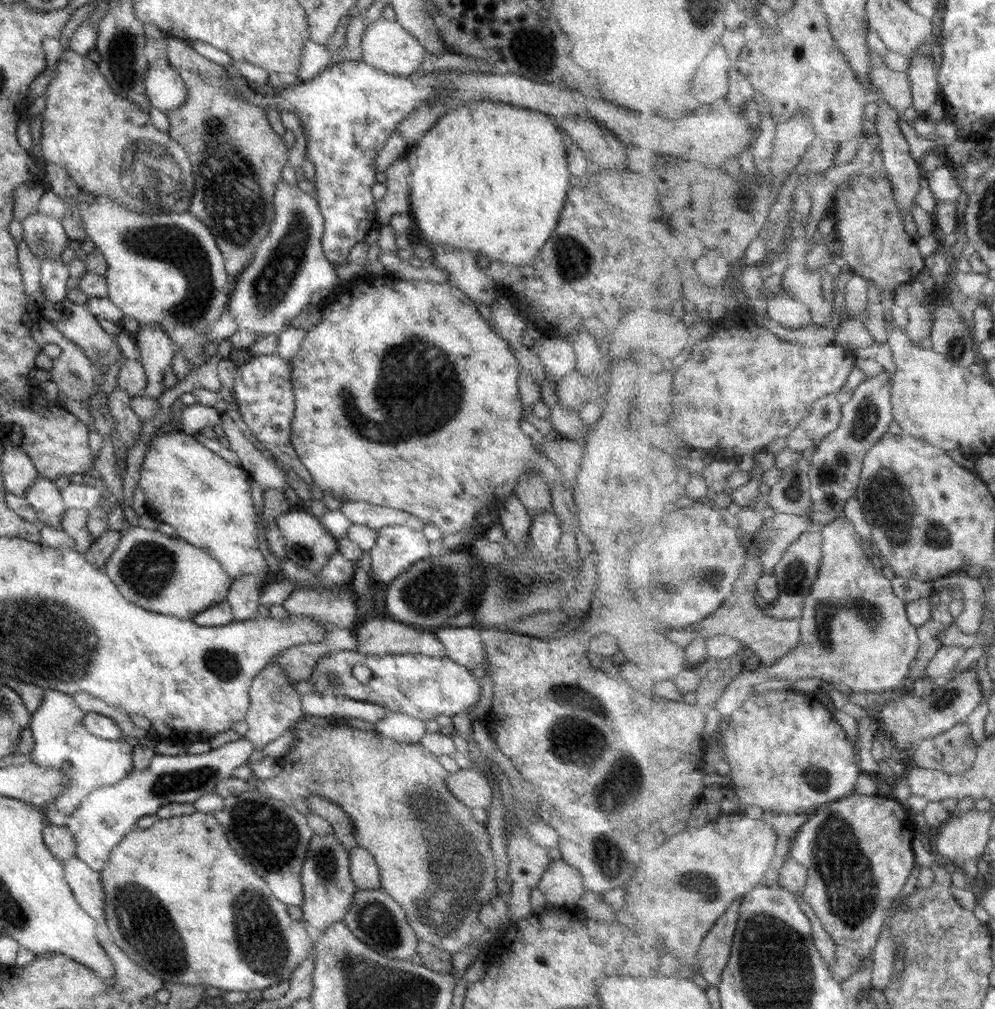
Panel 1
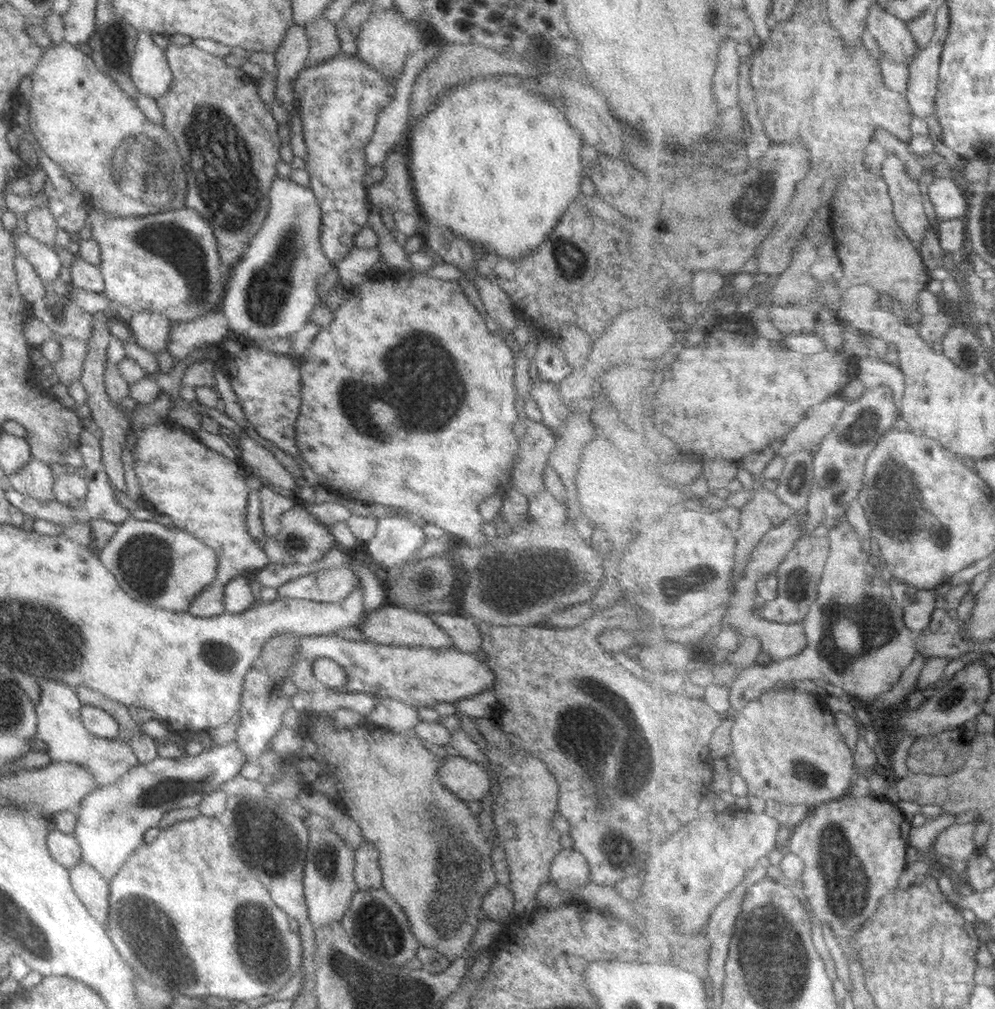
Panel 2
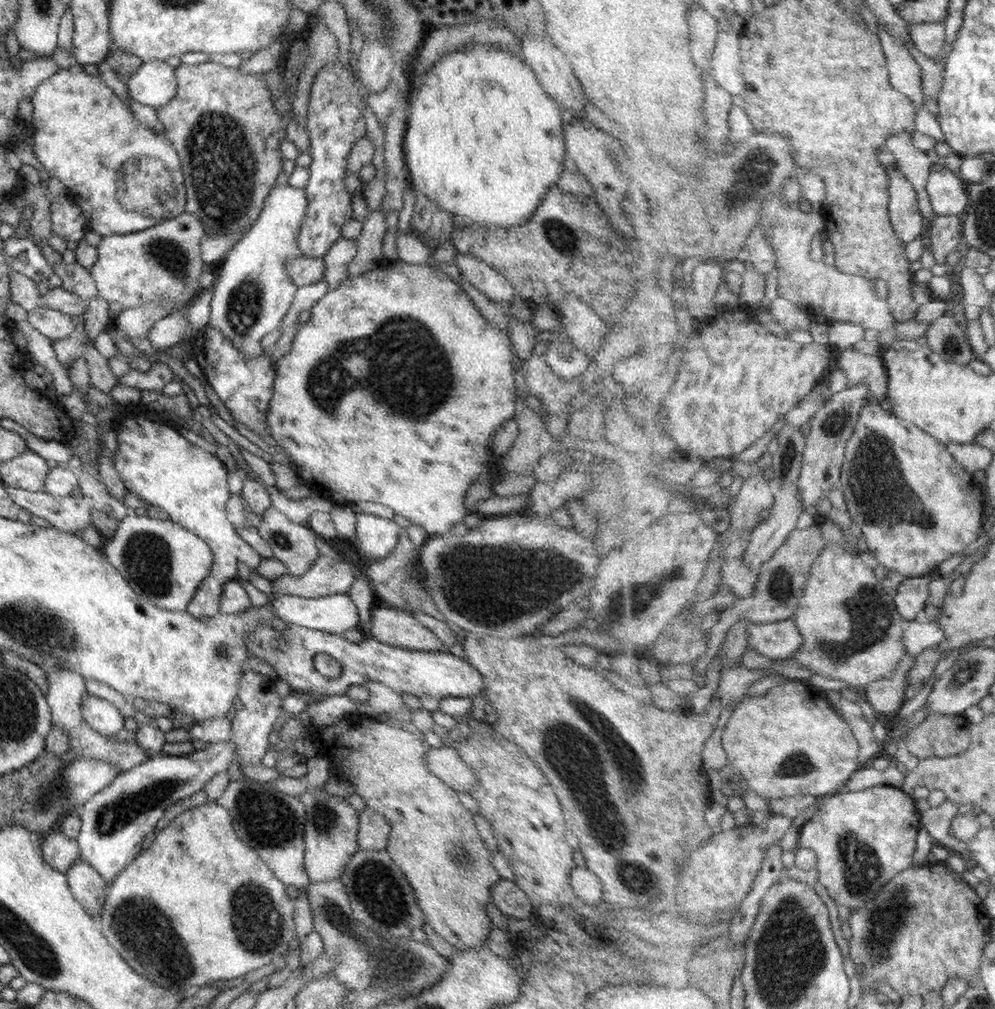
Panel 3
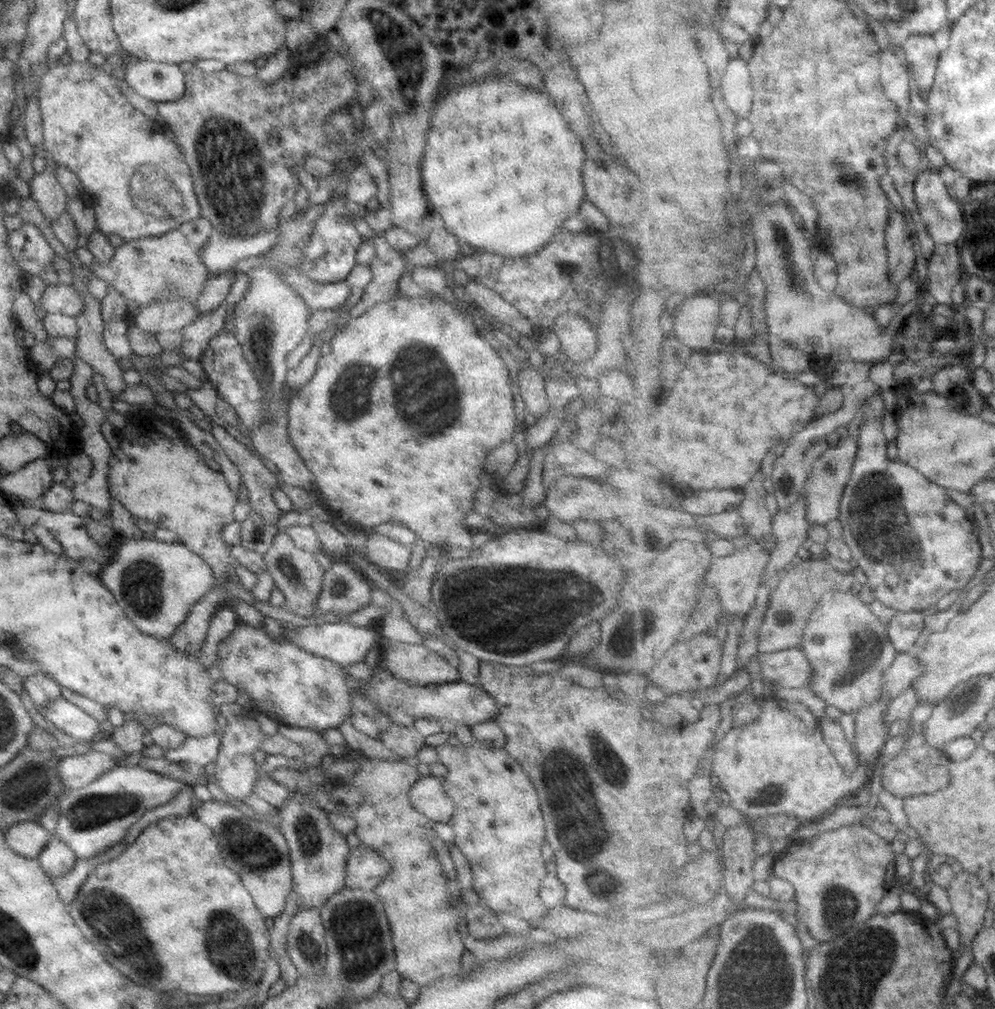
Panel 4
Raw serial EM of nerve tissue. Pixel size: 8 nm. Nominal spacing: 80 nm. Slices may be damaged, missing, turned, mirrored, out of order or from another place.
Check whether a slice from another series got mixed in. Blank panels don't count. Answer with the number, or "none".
none

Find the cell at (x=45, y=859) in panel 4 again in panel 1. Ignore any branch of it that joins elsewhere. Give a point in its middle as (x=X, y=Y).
(x=85, y=884)

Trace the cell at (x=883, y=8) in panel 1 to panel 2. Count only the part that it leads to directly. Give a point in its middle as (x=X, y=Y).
(x=893, y=35)

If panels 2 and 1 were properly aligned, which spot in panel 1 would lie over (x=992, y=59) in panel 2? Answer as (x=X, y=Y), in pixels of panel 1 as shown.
(x=990, y=37)

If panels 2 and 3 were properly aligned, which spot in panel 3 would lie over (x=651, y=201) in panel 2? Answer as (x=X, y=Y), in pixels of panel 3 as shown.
(x=636, y=180)

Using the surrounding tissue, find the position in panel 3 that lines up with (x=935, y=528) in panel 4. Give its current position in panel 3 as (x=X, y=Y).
(x=931, y=484)

